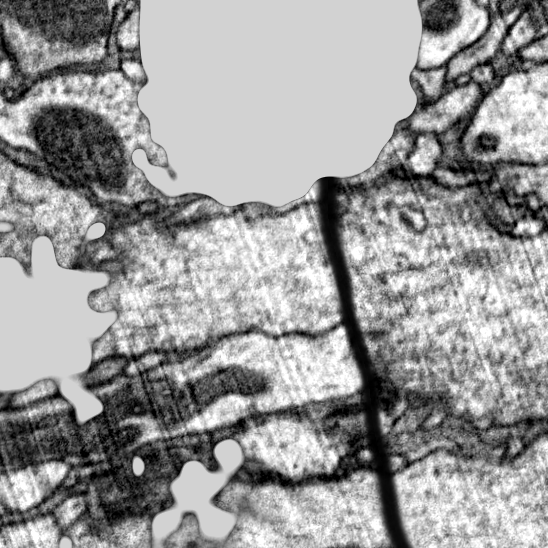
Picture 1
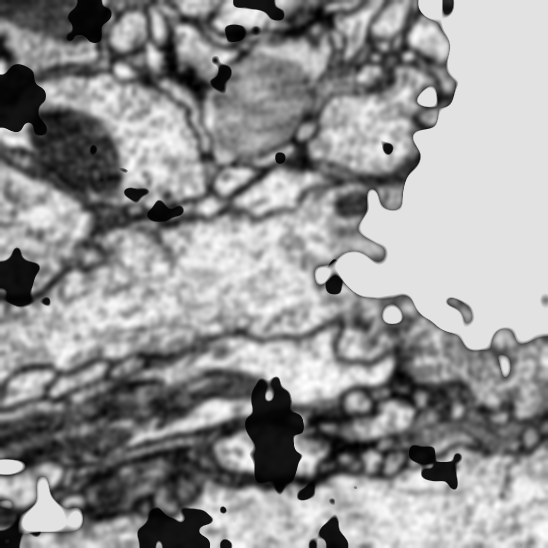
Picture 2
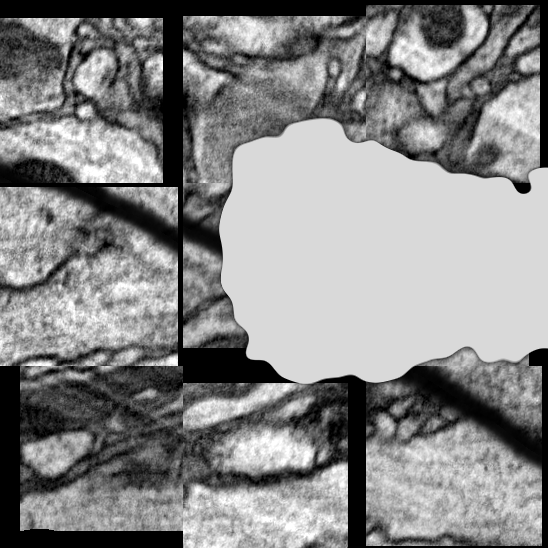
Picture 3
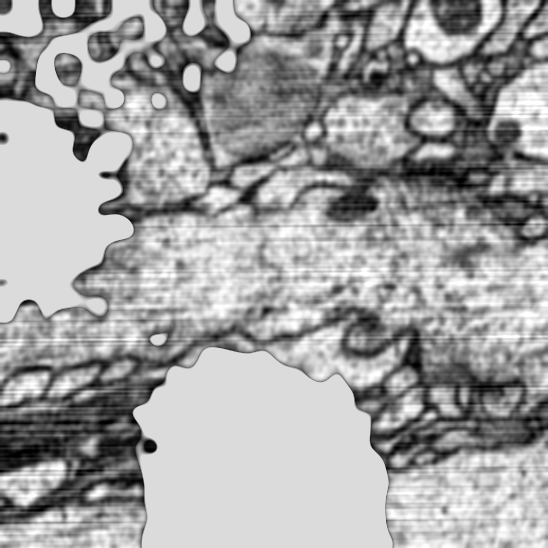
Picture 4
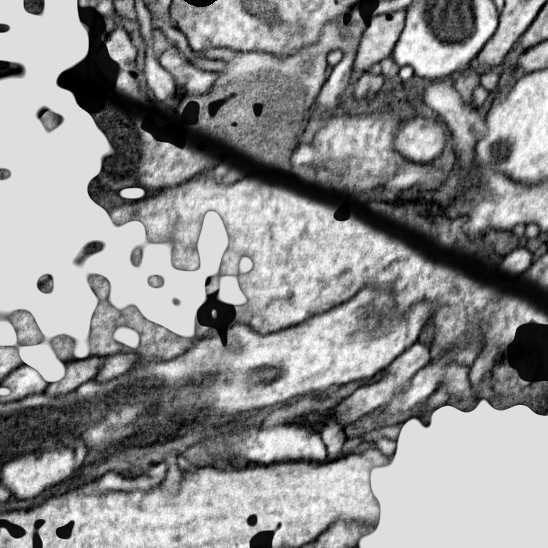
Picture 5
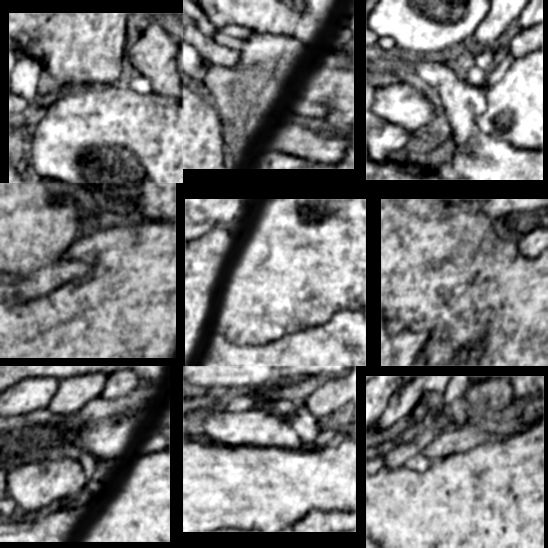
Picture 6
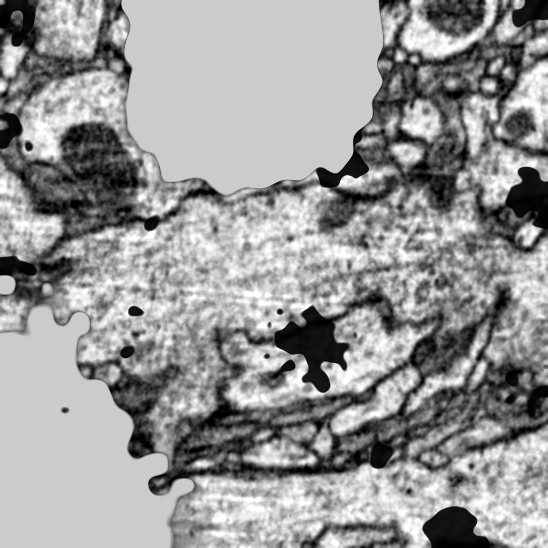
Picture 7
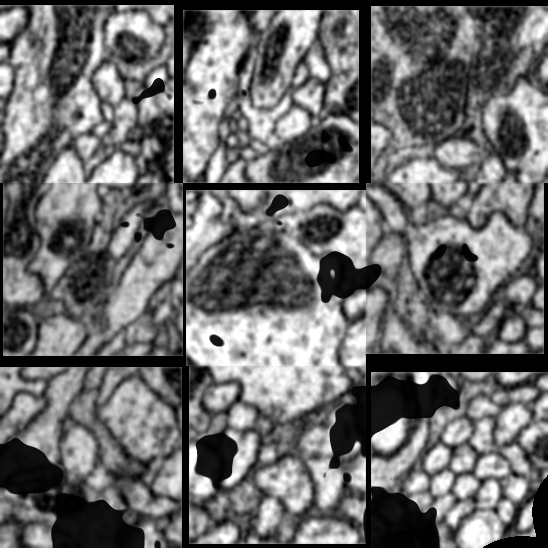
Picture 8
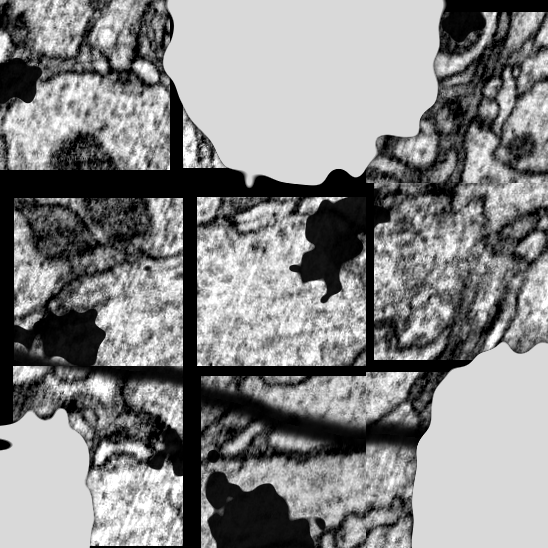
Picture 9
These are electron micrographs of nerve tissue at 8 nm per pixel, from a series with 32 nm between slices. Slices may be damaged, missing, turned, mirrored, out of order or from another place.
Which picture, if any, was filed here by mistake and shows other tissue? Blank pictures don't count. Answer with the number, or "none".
8

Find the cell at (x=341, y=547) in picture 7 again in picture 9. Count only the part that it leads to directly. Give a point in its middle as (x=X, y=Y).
(x=356, y=529)

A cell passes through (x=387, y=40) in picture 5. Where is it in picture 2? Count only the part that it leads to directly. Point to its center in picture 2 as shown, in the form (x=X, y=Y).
(x=392, y=21)

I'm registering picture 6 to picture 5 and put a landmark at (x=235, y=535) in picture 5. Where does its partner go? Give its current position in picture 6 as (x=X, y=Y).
(x=199, y=513)

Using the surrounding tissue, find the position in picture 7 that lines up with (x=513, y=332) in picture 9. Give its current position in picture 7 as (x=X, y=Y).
(x=508, y=319)

